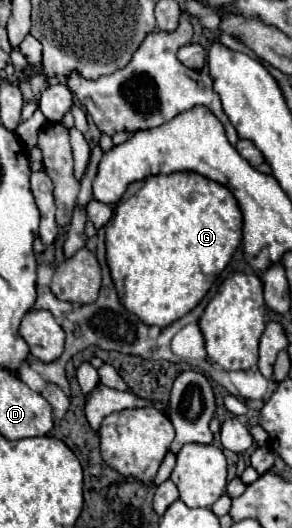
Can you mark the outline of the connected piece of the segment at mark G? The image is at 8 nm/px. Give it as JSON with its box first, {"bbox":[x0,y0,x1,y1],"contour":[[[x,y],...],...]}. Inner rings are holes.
{"bbox":[105,172,243,328],"contour":[[[173,172],[149,176],[133,182],[119,204],[115,206],[111,222],[105,226],[107,264],[121,304],[137,314],[147,326],[165,328],[191,312],[207,290],[213,286],[221,270],[229,264],[243,234],[243,214],[235,194],[197,172]]]}

